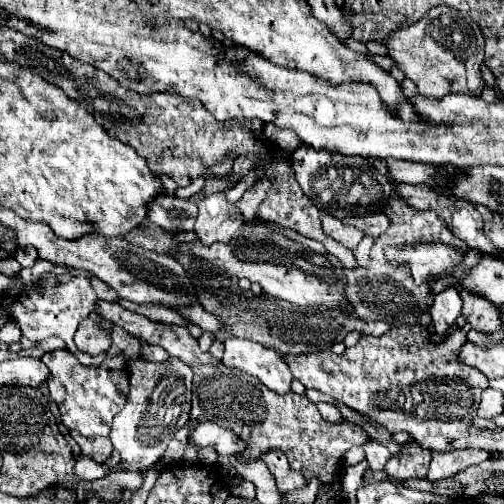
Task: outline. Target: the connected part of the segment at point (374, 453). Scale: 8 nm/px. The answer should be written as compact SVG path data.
M367 441L363 445L363 449L365 449L365 455L367 455L367 461L369 461L369 469L371 471L381 471L383 465L391 459L389 449L385 449L385 445L381 445L377 441Z

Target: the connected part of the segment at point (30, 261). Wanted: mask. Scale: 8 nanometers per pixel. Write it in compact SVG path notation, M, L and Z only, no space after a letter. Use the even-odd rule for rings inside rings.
M19 247L15 251L15 259L21 263L21 267L33 267L35 261L39 259L35 247Z

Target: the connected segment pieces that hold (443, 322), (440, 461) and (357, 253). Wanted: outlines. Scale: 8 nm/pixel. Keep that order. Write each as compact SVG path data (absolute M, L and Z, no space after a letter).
M445 289L441 291L435 301L433 307L429 311L431 319L433 319L433 327L437 335L445 335L447 329L455 323L455 319L461 315L461 297L457 293L457 289Z
M455 449L455 451L445 451L445 453L431 453L431 455L433 459L427 473L429 481L453 477L455 473L489 459L489 451L483 451L483 449Z
M366 235L353 249L353 253L359 267L367 269L370 265L370 251L374 244L374 238Z

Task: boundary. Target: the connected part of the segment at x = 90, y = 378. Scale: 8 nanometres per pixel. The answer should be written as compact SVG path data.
M57 349L45 353L41 361L49 367L49 395L57 403L61 411L63 425L71 431L77 429L83 435L109 435L113 417L123 409L129 393L129 373L127 373L127 359L123 355L105 359L101 365L85 367L77 361L73 353L67 349Z

